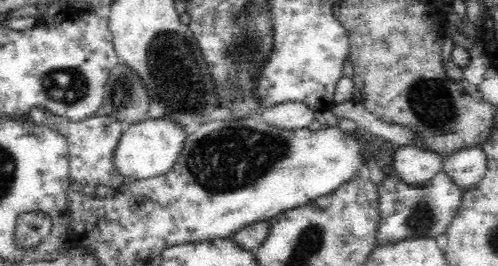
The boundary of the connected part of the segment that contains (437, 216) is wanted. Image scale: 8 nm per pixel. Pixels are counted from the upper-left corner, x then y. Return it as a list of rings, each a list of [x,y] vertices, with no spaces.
[[[443,169],[435,174],[427,188],[421,188],[421,192],[405,186],[403,182],[399,182],[395,178],[387,178],[385,186],[379,188],[383,218],[379,224],[377,241],[390,241],[409,235],[431,235],[441,238],[447,225],[455,216],[455,211],[459,208],[464,190],[465,187],[457,183],[451,174]]]

